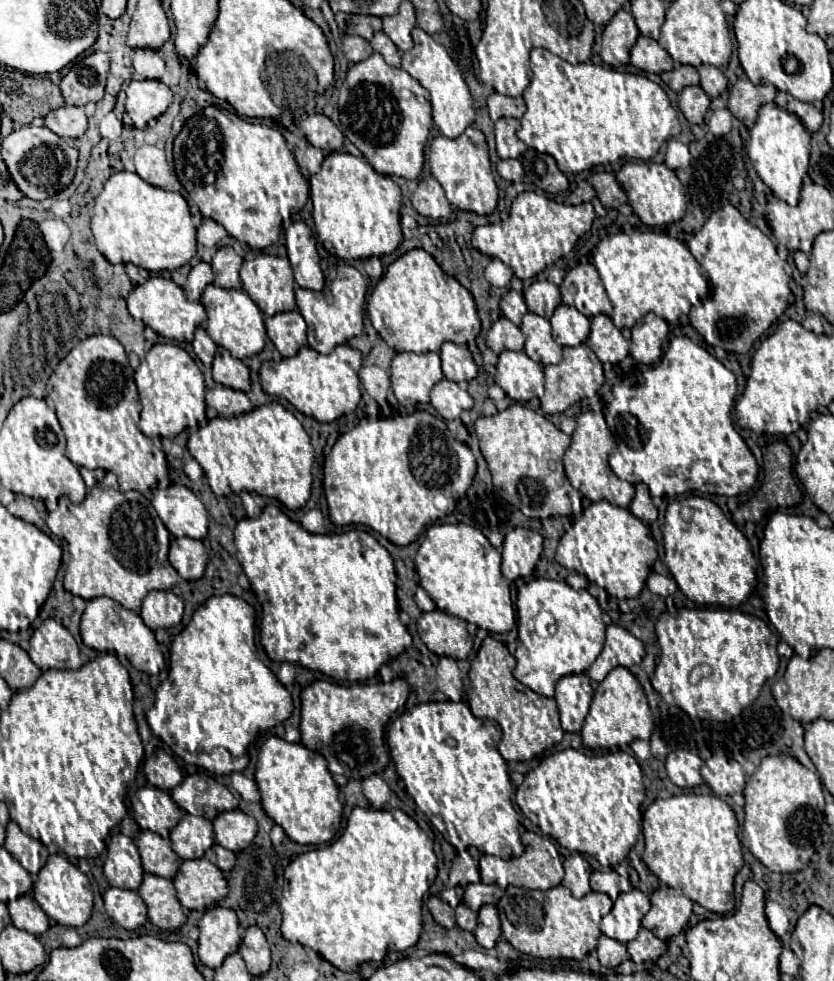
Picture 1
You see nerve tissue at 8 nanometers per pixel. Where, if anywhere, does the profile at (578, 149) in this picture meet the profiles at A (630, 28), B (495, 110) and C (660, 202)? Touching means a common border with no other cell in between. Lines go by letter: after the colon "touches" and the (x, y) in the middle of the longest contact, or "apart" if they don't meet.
A: touches (613, 67)
B: touches (524, 104)
C: touches (634, 160)

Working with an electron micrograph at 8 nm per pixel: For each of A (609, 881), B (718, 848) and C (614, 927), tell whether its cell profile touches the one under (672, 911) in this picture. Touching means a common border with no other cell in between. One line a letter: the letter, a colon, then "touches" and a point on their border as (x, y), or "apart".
A: apart
B: touches (680, 890)
C: touches (647, 912)

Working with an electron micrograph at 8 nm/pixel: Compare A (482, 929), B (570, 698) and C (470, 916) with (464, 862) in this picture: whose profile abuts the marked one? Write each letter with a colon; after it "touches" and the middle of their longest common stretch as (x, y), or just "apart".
A: apart
B: apart
C: apart

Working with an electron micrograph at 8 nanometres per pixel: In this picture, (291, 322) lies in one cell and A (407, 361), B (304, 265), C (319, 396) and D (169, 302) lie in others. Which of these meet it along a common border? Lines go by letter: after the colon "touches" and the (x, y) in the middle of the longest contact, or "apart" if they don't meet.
A: apart
B: apart
C: touches (296, 352)
D: apart

